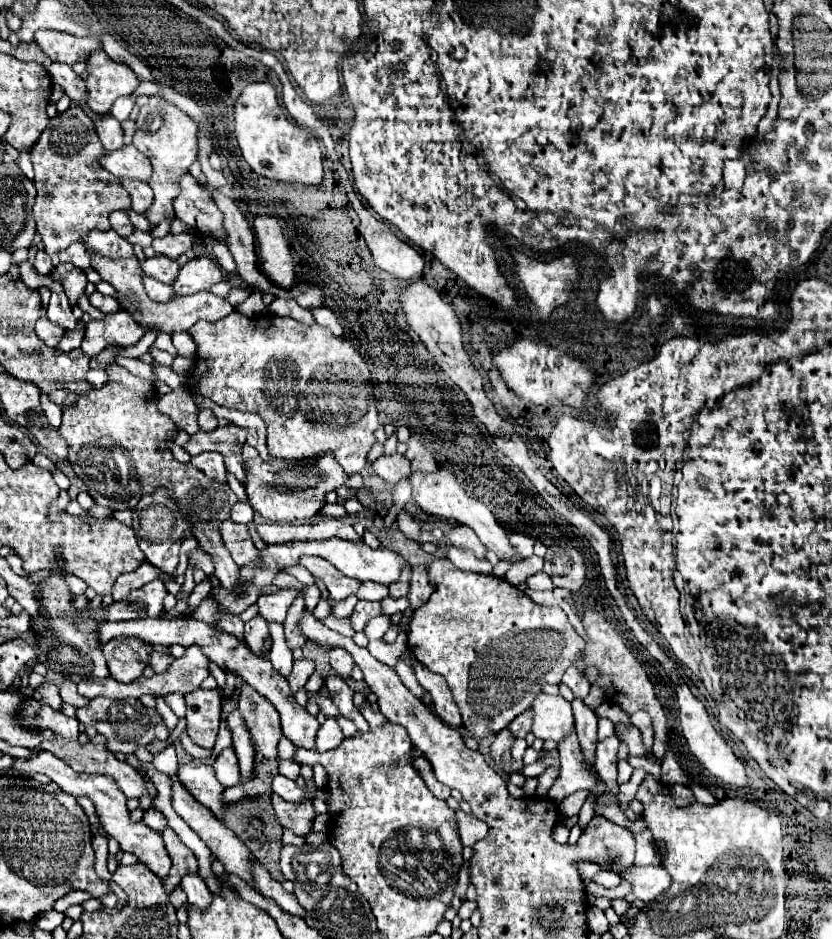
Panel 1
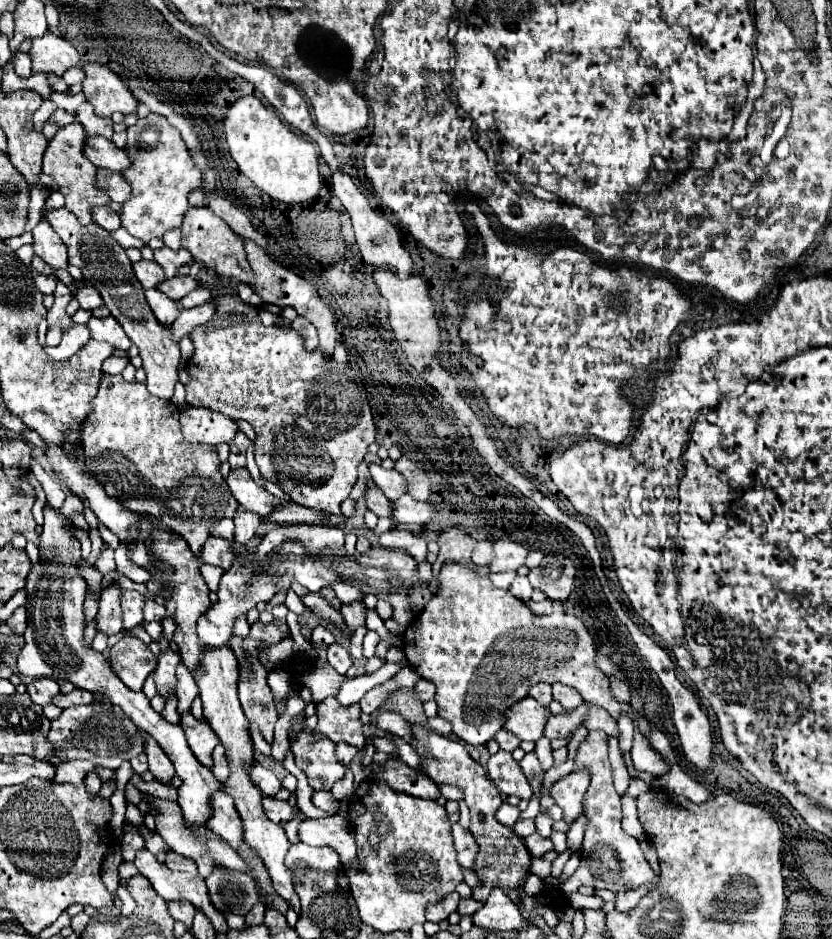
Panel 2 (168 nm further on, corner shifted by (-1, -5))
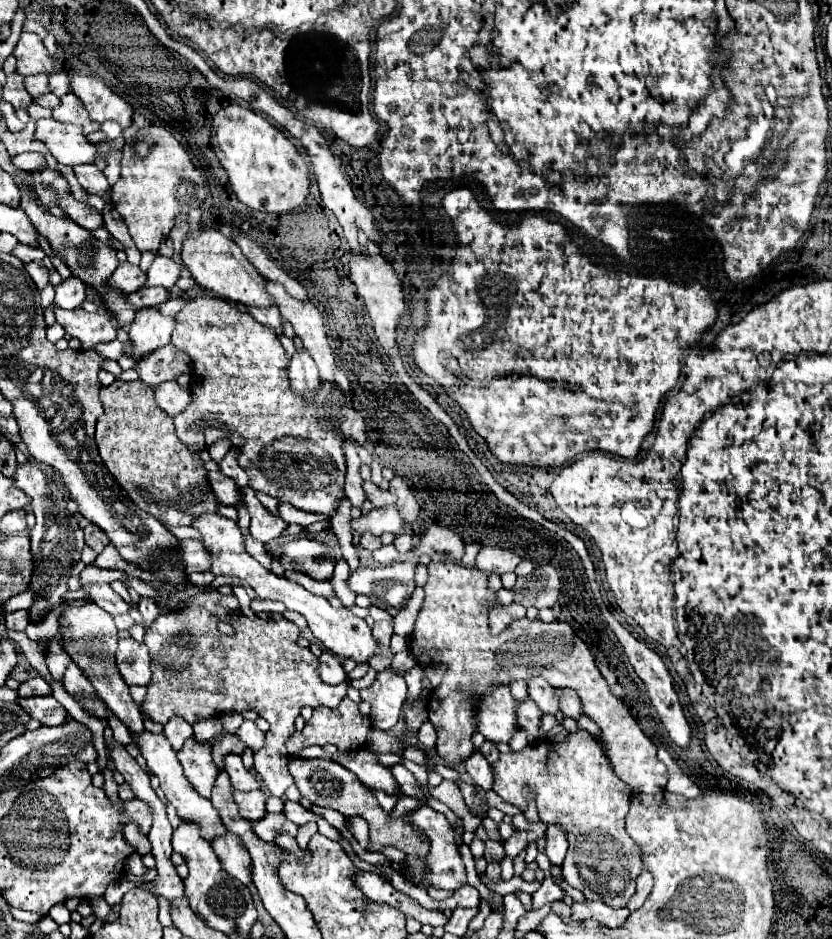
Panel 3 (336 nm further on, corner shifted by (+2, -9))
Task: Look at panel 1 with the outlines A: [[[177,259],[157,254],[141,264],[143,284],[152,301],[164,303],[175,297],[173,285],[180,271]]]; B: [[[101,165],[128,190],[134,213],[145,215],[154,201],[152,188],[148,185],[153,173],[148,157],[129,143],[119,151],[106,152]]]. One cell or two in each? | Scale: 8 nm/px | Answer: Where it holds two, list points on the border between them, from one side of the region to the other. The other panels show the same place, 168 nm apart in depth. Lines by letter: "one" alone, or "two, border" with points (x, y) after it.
A: two, border (143, 274), (153, 276), (170, 285)
B: two, border (118, 179), (120, 177), (138, 179), (147, 184)

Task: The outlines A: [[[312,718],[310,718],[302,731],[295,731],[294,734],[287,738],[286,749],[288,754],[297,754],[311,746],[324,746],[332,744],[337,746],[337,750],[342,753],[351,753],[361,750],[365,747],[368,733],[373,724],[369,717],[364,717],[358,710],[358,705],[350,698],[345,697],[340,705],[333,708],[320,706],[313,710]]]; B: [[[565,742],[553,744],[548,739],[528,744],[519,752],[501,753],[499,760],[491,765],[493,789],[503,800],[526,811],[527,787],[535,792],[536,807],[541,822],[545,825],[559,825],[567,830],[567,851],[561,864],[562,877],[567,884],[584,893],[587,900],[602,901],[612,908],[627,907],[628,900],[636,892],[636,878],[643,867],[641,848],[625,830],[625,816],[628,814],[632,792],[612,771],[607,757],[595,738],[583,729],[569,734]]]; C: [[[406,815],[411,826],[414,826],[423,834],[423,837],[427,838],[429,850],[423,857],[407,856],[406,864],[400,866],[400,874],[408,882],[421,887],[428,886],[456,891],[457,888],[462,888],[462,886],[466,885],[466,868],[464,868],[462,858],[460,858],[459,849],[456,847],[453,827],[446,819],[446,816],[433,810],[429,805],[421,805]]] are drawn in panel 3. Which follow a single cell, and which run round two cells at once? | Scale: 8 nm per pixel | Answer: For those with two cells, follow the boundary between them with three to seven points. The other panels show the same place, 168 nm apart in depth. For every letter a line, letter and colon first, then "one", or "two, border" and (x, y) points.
A: one
B: one
C: one

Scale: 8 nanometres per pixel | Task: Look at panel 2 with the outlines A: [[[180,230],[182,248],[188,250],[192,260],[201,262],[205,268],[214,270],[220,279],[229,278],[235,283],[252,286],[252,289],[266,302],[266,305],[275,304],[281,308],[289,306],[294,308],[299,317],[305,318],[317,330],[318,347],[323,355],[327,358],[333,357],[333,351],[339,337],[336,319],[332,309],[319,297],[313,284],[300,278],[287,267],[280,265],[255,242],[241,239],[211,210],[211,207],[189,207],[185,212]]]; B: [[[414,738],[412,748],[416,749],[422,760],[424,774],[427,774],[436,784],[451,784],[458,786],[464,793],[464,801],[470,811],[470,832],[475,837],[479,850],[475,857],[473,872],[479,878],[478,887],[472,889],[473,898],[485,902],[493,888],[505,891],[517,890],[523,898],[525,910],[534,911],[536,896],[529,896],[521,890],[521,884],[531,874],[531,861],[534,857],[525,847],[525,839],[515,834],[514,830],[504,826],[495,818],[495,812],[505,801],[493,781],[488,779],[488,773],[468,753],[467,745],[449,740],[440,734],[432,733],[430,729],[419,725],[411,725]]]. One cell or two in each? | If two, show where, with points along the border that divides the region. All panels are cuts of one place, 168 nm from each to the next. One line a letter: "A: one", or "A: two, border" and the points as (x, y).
A: two, border (244, 239), (243, 246), (246, 260), (254, 273), (254, 284), (252, 287)
B: one

